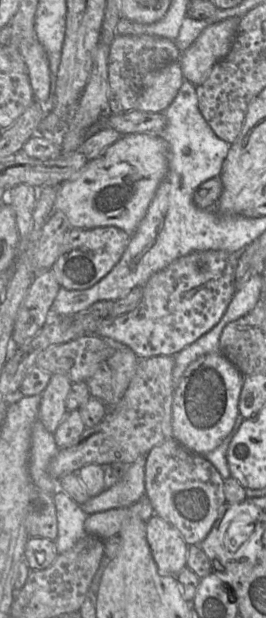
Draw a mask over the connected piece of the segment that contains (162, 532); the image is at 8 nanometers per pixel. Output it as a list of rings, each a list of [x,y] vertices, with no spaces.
[[[153,515],[146,522],[147,542],[162,575],[177,576],[187,563],[189,545],[167,521]]]

